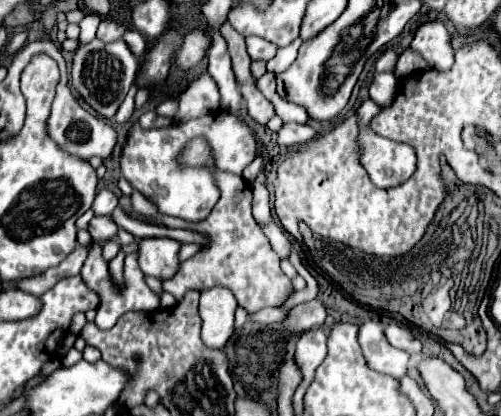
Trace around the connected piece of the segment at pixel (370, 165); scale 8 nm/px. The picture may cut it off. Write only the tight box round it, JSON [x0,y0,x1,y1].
[358,99,416,189]

